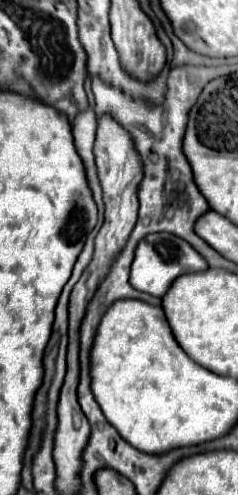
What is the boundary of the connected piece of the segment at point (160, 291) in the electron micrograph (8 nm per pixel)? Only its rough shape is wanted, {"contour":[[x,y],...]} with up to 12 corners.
{"contour":[[168,232],[138,242],[130,284],[162,298],[180,274],[208,268]]}

